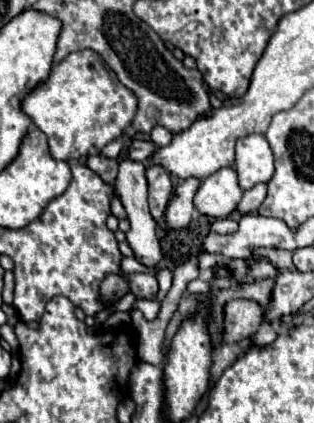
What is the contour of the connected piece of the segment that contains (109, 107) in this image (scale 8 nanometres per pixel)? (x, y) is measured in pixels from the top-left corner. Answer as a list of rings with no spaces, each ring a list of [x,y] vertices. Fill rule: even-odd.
[[[79,50],[51,68],[49,78],[23,98],[21,110],[47,136],[49,154],[55,160],[79,160],[99,154],[111,140],[123,134],[137,112],[137,98],[109,74],[99,54]]]

